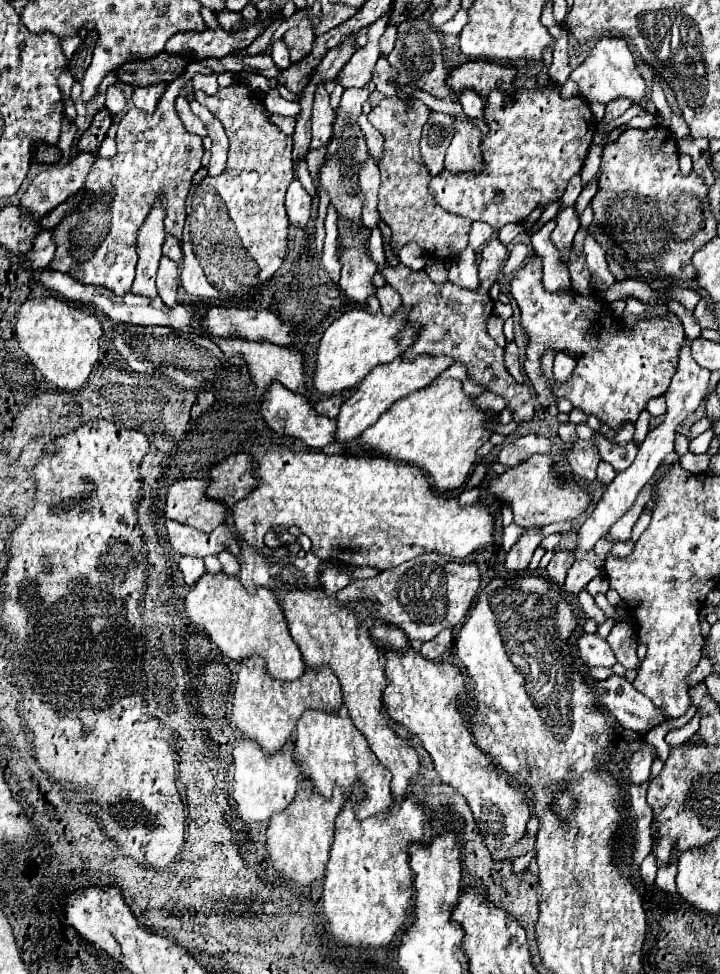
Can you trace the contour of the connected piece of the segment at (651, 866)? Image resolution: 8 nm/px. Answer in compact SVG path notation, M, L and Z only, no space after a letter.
M649 854L649 856L643 860L643 864L641 864L639 872L641 872L641 878L643 878L643 882L645 882L645 884L649 884L649 886L653 886L653 884L655 884L657 862L655 862L655 856L653 856L653 854Z

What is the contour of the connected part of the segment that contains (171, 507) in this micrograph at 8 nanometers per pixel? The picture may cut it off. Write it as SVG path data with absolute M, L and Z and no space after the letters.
M187 478L175 482L167 492L165 514L181 524L195 526L199 530L213 530L227 518L227 508L205 494L209 486L207 478Z

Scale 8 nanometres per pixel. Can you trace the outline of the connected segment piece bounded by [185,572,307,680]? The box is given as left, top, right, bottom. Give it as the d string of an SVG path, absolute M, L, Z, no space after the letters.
M207 572L187 592L185 608L191 618L201 616L201 624L207 626L209 637L229 658L233 656L237 658L237 654L241 658L243 654L243 660L247 660L257 654L265 658L267 674L277 680L297 680L305 674L307 666L289 634L287 620L277 600L277 594L271 594L271 590L259 590L257 594L251 596L243 588L239 578L229 578L223 572L221 574Z

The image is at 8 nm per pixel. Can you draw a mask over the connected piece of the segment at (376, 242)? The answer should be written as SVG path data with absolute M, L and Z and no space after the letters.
M373 228L371 230L369 245L369 255L372 260L379 266L386 265L386 256L383 249L382 233L379 229Z

